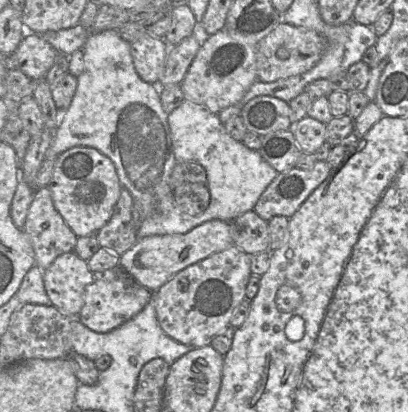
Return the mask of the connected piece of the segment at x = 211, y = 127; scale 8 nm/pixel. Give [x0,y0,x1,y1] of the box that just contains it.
[168,100,278,225]

